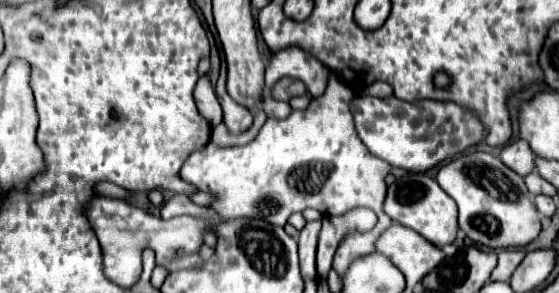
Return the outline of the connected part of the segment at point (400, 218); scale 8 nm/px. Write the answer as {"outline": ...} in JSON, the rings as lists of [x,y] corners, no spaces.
{"outline":[[[407,174],[399,178],[399,184],[391,184],[387,190],[387,200],[385,200],[385,212],[399,224],[413,228],[419,232],[423,238],[427,238],[435,246],[445,246],[451,244],[457,236],[457,206],[455,201],[439,190],[439,184],[425,176],[425,174]]]}

